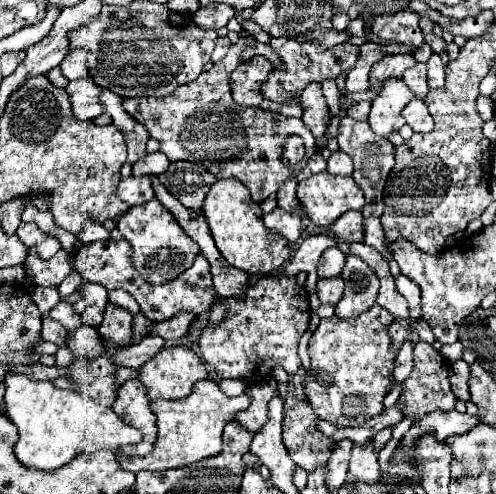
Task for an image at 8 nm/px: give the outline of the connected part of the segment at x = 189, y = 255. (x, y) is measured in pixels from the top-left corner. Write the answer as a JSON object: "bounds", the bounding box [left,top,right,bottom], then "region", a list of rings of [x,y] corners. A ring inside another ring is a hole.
{"bounds":[117,198,199,284],"region":[[[155,198],[147,204],[133,206],[131,210],[127,210],[117,220],[117,228],[133,248],[131,264],[135,266],[139,276],[149,284],[165,284],[169,280],[175,280],[193,264],[195,256],[199,254],[199,246],[195,246],[195,242],[175,222],[173,214],[165,210],[165,206]]]}

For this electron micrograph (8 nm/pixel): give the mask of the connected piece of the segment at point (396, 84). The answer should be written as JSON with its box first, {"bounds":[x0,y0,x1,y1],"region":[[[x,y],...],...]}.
{"bounds":[369,78,413,136],"region":[[[389,78],[387,82],[383,82],[383,88],[373,100],[373,108],[369,114],[371,130],[379,136],[389,136],[391,132],[397,132],[405,124],[401,110],[411,98],[413,92],[403,80]]]}

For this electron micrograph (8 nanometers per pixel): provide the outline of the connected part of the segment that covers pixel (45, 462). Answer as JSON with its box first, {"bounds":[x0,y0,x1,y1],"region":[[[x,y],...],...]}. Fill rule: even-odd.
{"bounds":[5,374,141,470],"region":[[[25,374],[5,376],[7,416],[19,428],[15,454],[23,466],[33,470],[55,470],[75,456],[97,450],[119,450],[141,440],[139,430],[127,426],[111,408],[103,408],[91,398],[53,386],[51,382],[33,380]]]}

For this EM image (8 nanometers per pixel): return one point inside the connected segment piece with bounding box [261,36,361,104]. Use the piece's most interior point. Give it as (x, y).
(303, 62)

